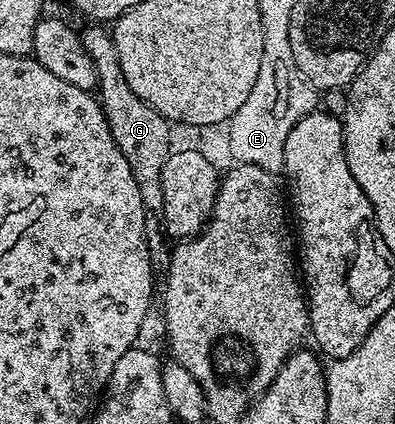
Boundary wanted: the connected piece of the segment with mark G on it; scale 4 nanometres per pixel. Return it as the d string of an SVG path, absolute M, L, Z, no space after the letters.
M88 27L92 29L83 30L82 40L86 55L90 55L92 66L94 67L94 75L96 76L96 89L98 90L98 100L104 116L108 119L110 127L110 135L114 135L114 143L122 151L122 155L126 155L126 163L130 163L130 171L134 174L134 183L138 183L138 191L142 195L142 203L145 210L159 211L162 207L162 167L164 159L170 152L172 137L168 134L170 123L158 111L154 111L154 107L147 105L142 99L138 99L138 95L134 95L134 91L130 91L130 87L126 83L126 77L122 75L122 65L118 63L118 53L112 42L111 32L104 27Z

